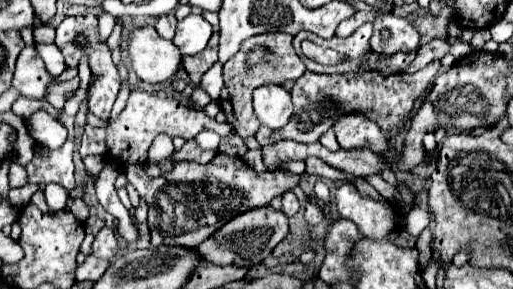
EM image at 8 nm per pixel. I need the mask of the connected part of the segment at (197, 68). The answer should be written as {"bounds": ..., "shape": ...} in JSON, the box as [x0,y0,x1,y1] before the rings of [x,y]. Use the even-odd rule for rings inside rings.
{"bounds":[184,33,218,85],"shape":[[[214,33],[214,37],[210,39],[210,43],[208,43],[208,47],[202,51],[202,53],[198,53],[198,55],[194,55],[194,57],[184,57],[184,69],[186,69],[186,73],[190,75],[190,81],[194,83],[194,85],[198,85],[200,83],[200,77],[214,65],[218,61],[218,33]]]}

